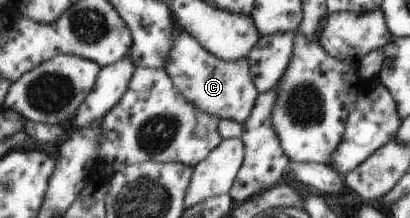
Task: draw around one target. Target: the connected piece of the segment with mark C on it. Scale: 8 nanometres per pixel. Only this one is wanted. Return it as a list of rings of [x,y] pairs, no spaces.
[[[176,22],[174,27],[176,27],[174,39],[172,39],[172,47],[170,47],[164,70],[176,87],[176,91],[188,103],[196,105],[198,109],[218,119],[236,121],[238,124],[244,123],[250,117],[260,93],[252,81],[247,57],[242,57],[238,61],[222,61],[212,53],[208,53],[188,31],[180,29]]]

